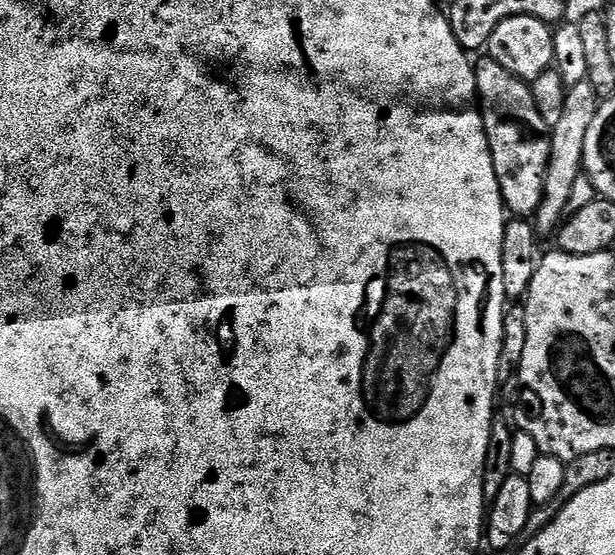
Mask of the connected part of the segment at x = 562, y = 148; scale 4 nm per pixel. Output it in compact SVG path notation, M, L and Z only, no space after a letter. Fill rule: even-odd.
M577 83L569 88L564 97L564 114L560 122L550 131L550 160L546 170L546 184L538 211L532 216L532 222L539 236L553 236L562 226L566 217L565 206L572 194L576 179L584 174L584 141L588 137L588 128L592 125L592 117L598 112L599 97L590 83Z

